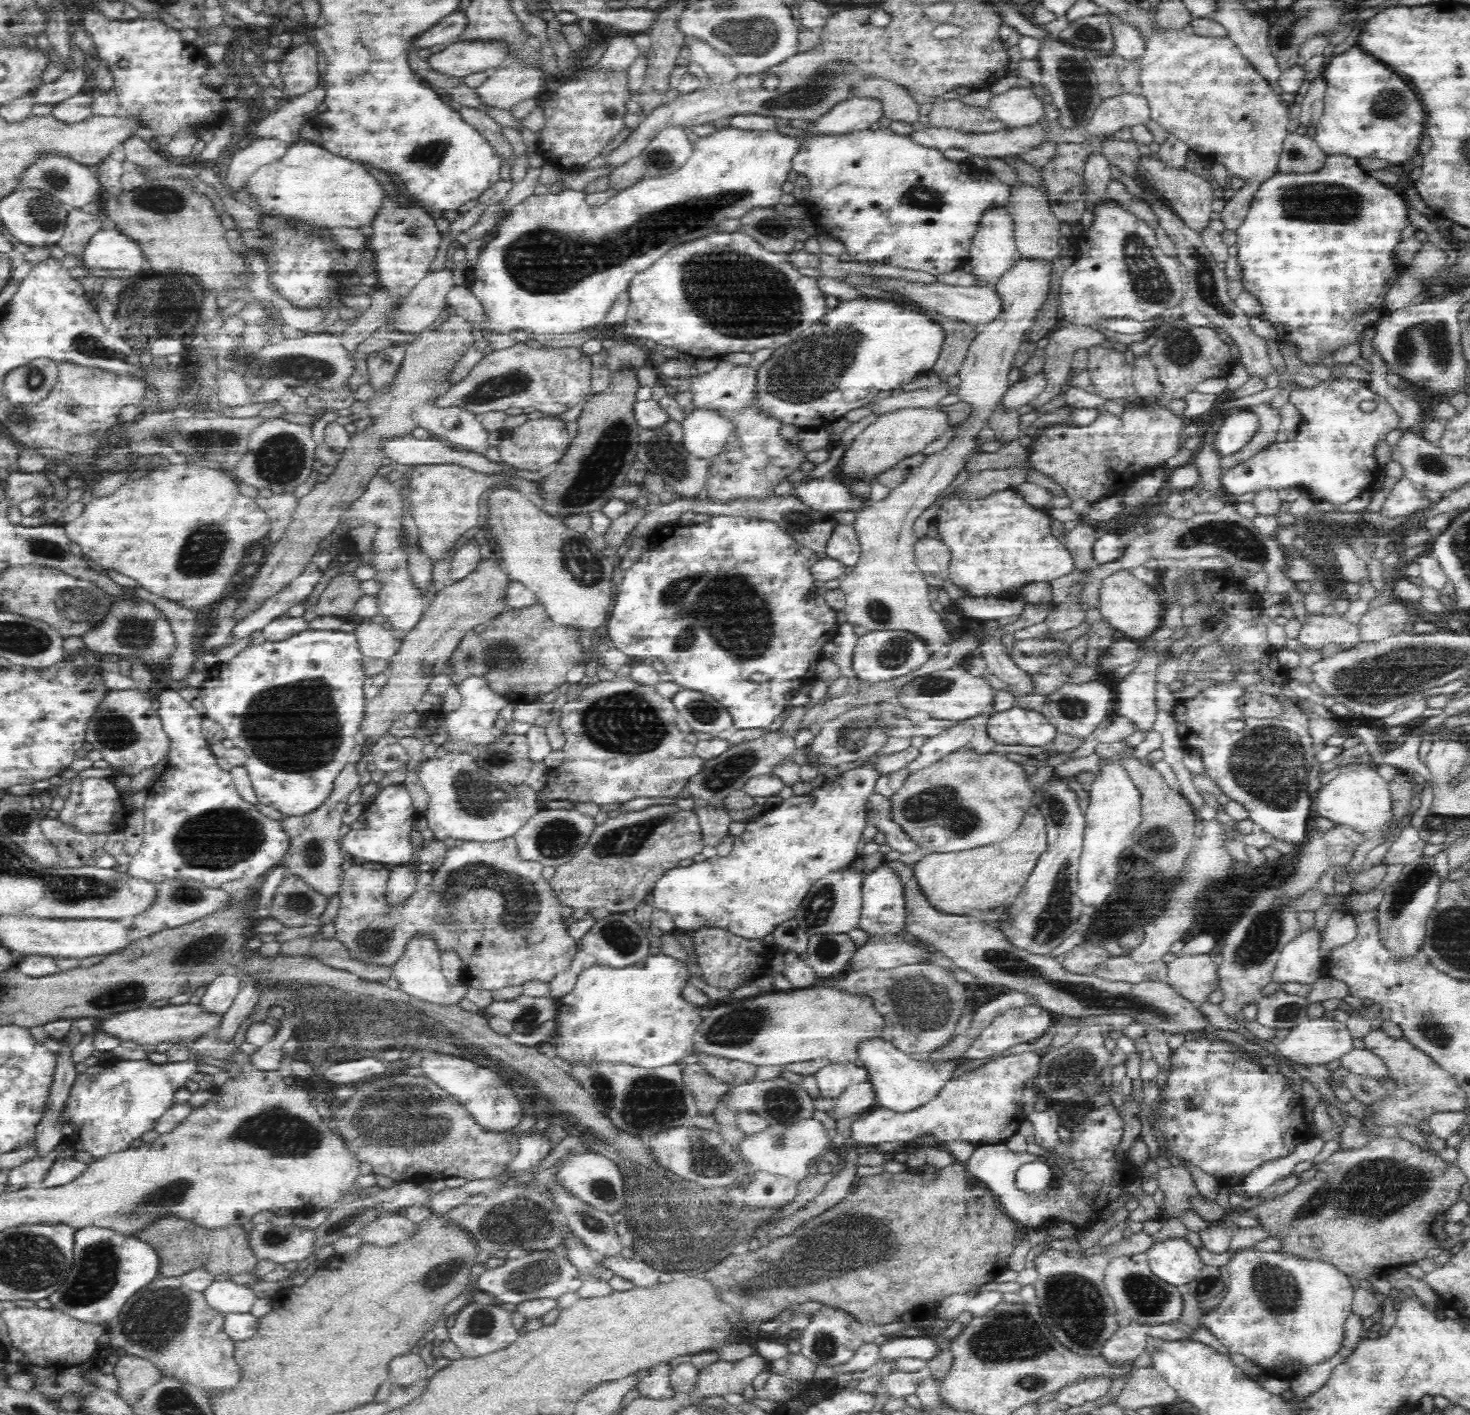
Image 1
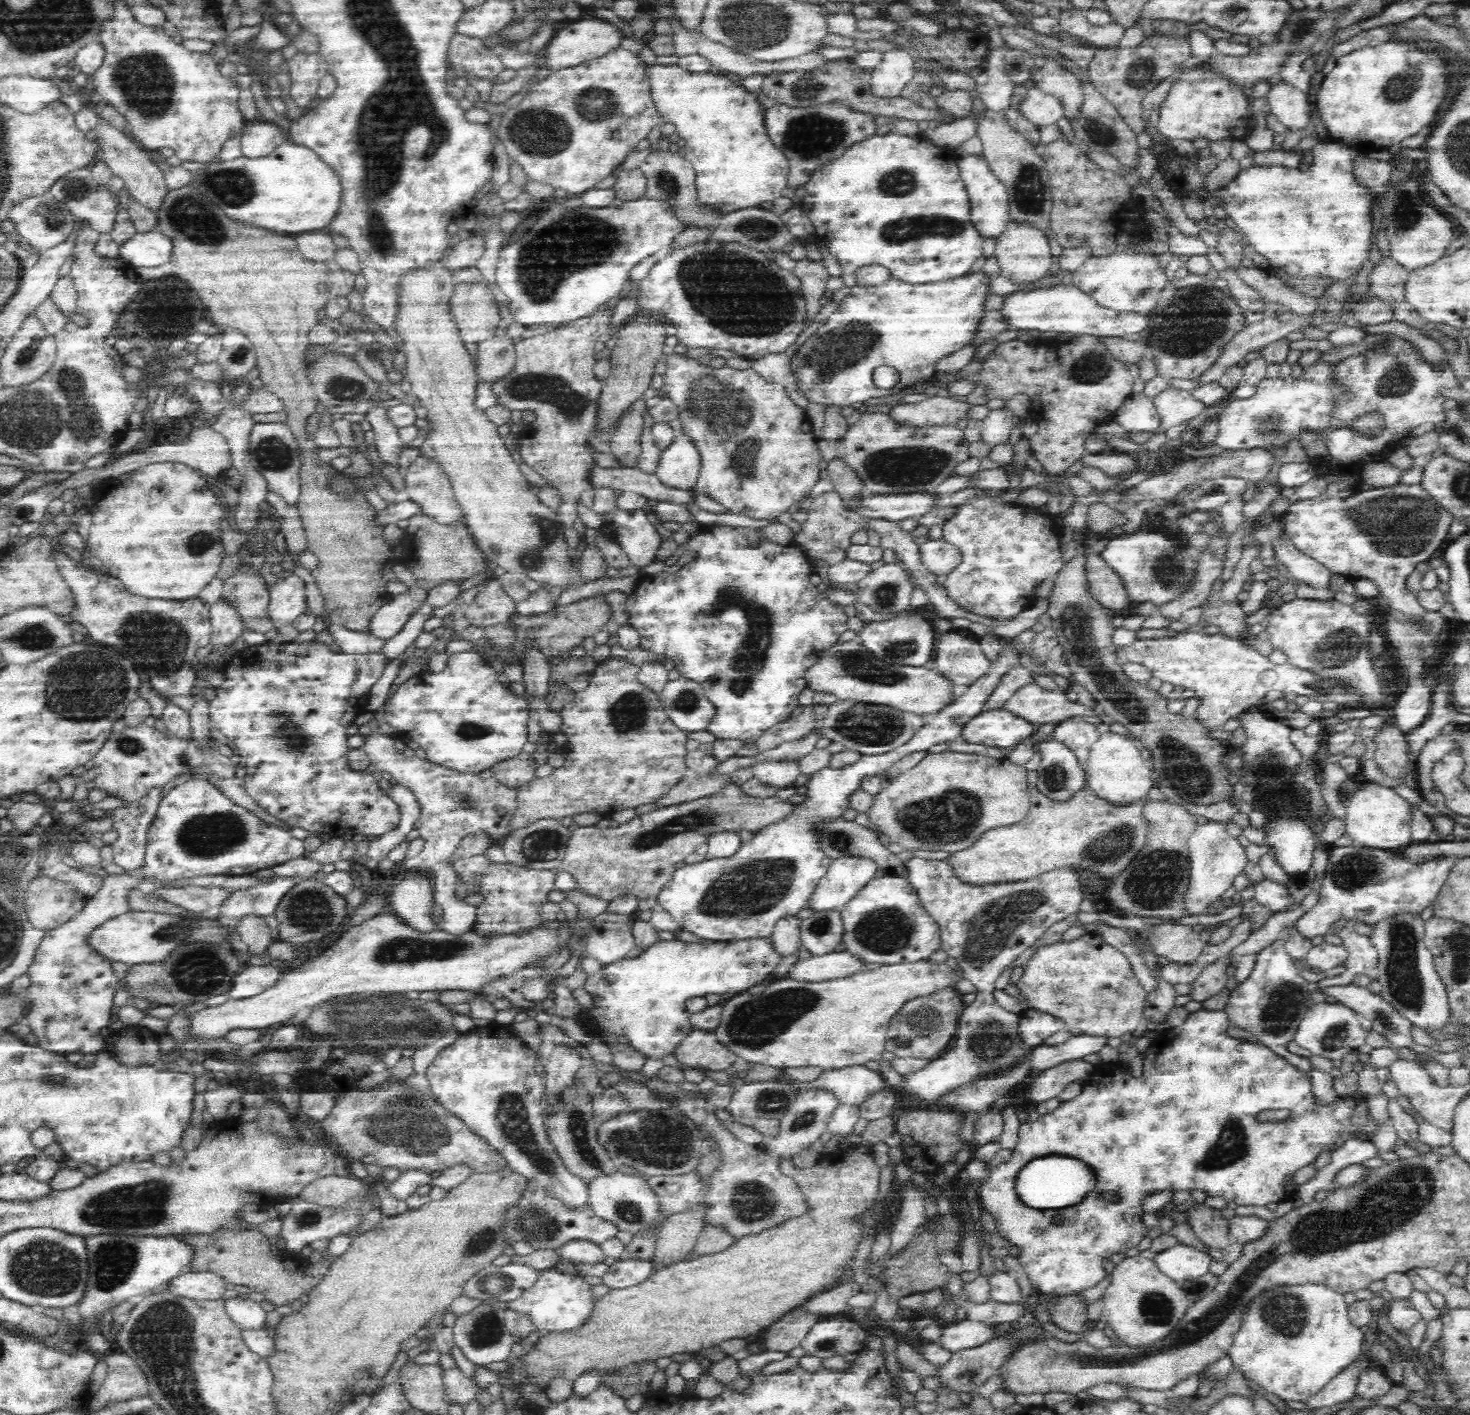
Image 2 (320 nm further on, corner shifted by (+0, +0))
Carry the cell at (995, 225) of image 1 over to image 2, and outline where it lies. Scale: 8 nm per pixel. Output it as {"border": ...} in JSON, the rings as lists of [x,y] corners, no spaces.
{"border":[[[957,148],[956,150],[960,176],[966,185],[967,196],[970,198],[972,227],[983,240],[998,241],[1011,220],[1006,187],[995,177],[987,162],[980,155],[966,153]]]}

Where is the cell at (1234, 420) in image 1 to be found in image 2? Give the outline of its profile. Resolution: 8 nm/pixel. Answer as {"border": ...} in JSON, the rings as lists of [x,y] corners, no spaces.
{"border":[[[1318,359],[1299,377],[1264,378],[1252,397],[1231,401],[1220,414],[1216,444],[1228,451],[1268,446],[1282,448],[1302,432],[1318,434],[1323,431],[1332,420],[1333,400],[1343,393],[1343,387],[1333,390],[1329,383],[1331,368]]]}

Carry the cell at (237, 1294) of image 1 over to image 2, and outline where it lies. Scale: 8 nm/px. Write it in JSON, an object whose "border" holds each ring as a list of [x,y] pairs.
{"border":[[[228,1298],[224,1300],[224,1309],[232,1322],[241,1330],[258,1330],[265,1327],[267,1313],[254,1300],[244,1298]]]}

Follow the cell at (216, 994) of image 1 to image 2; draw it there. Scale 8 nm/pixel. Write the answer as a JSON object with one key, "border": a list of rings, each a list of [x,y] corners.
{"border":[[[247,965],[240,974],[235,976],[232,988],[228,992],[229,998],[250,998],[265,988],[271,987],[281,974],[282,971],[274,966]]]}

